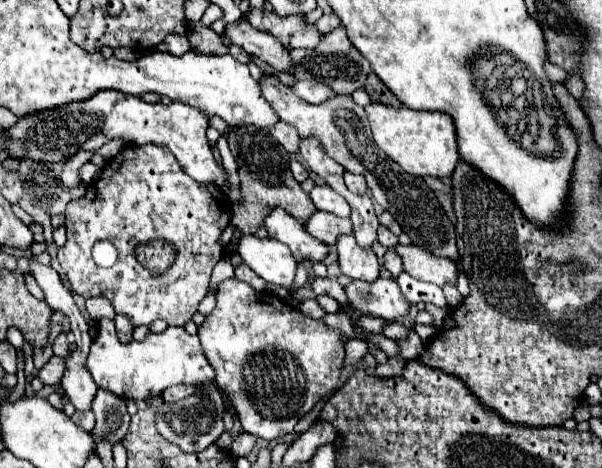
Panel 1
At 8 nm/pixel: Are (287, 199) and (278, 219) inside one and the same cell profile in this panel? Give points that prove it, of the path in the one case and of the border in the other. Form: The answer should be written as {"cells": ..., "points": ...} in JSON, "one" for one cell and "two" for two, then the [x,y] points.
{"cells":"two","points":[[263,222],[276,207],[281,207],[293,218],[305,224]]}

